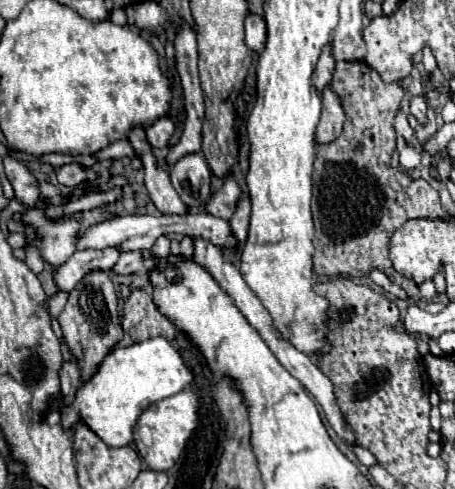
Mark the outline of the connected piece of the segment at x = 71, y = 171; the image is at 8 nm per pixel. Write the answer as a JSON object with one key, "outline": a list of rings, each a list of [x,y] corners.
{"outline":[[[65,164],[57,170],[57,178],[61,184],[69,186],[69,188],[75,188],[87,180],[95,180],[97,174],[93,170],[85,170],[83,166],[79,164]]]}

